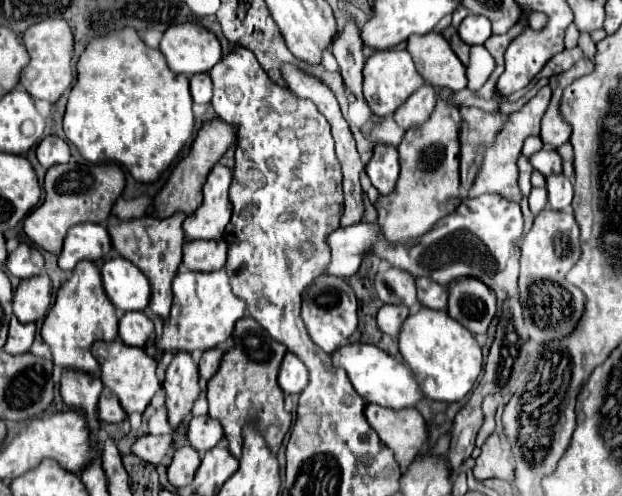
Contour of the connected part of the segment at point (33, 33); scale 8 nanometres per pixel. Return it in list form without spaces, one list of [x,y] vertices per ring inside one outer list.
[[[56,18],[42,20],[24,32],[22,42],[30,54],[30,64],[20,74],[22,86],[32,98],[48,100],[54,104],[72,86],[74,80],[74,72],[72,72],[74,36],[70,26],[66,24],[66,20],[56,20]]]

